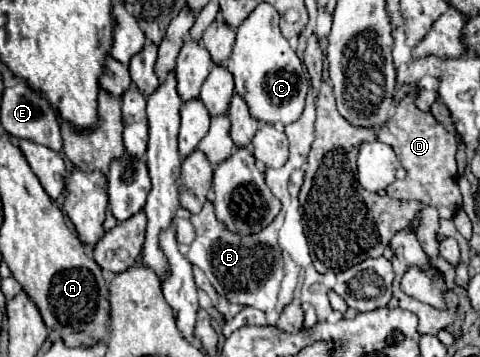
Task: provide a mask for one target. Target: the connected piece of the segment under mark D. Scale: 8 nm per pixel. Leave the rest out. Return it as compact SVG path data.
M408 92L398 104L394 118L388 120L380 132L378 140L390 144L398 156L398 162L406 168L404 180L394 180L386 194L392 198L408 198L408 200L422 200L434 206L440 212L440 218L452 218L456 210L462 206L462 194L456 182L456 150L458 138L456 134L448 132L430 112L422 112L416 106L416 94Z

